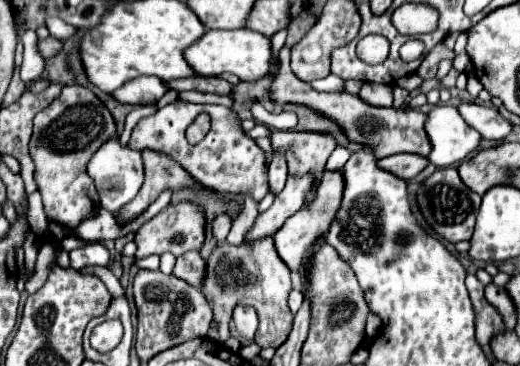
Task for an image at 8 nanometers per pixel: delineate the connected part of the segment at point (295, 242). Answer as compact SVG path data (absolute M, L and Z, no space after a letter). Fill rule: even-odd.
M324 171L316 199L310 205L304 205L296 215L286 219L286 223L272 237L276 251L278 251L278 257L288 265L290 271L300 269L304 251L310 249L316 243L316 239L326 233L326 229L330 229L330 221L334 221L334 213L338 211L340 201L342 201L342 171Z

